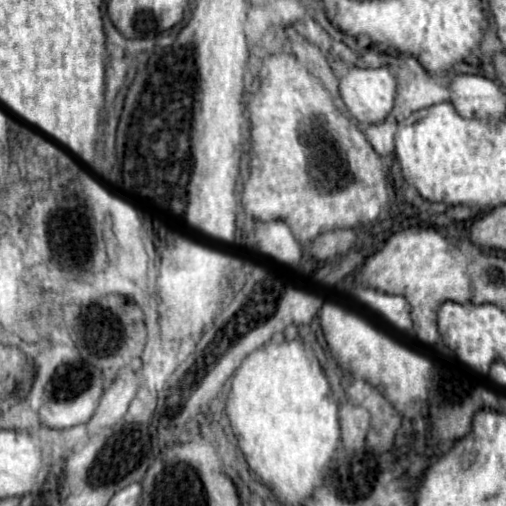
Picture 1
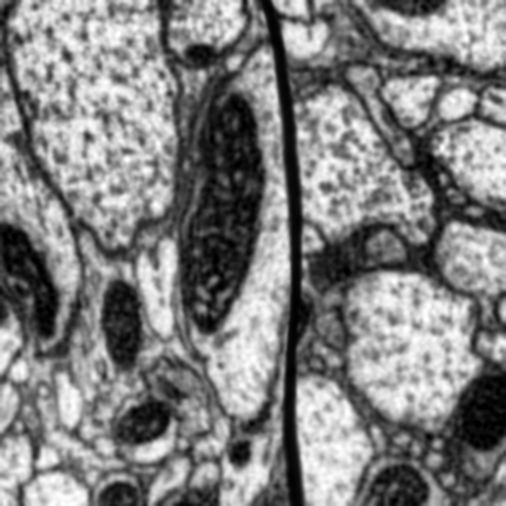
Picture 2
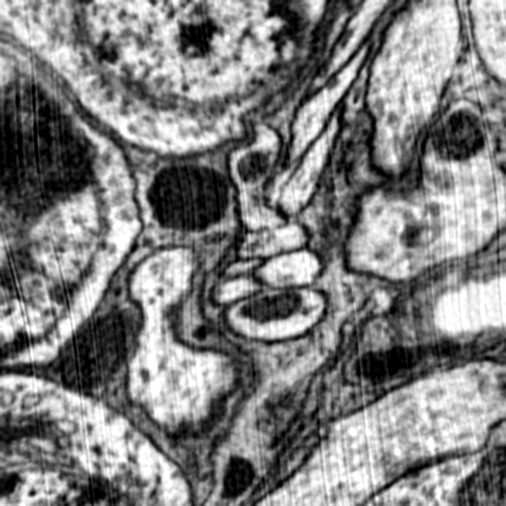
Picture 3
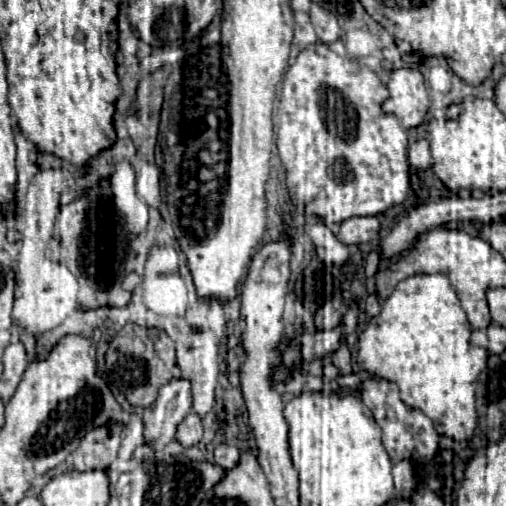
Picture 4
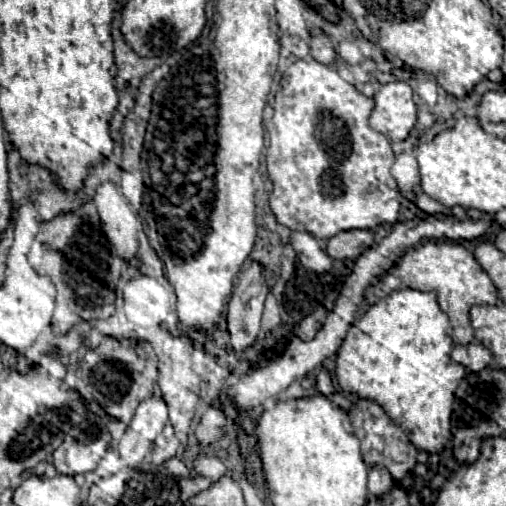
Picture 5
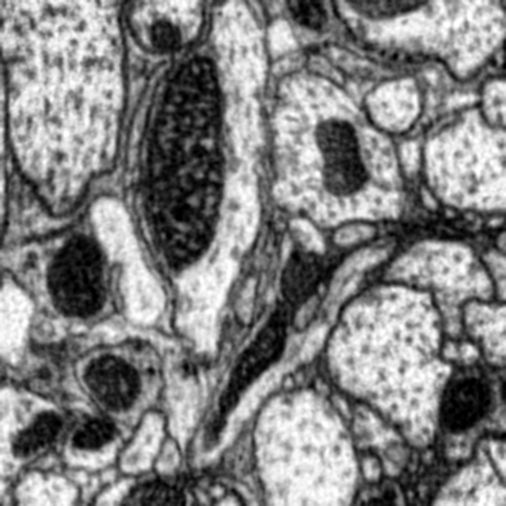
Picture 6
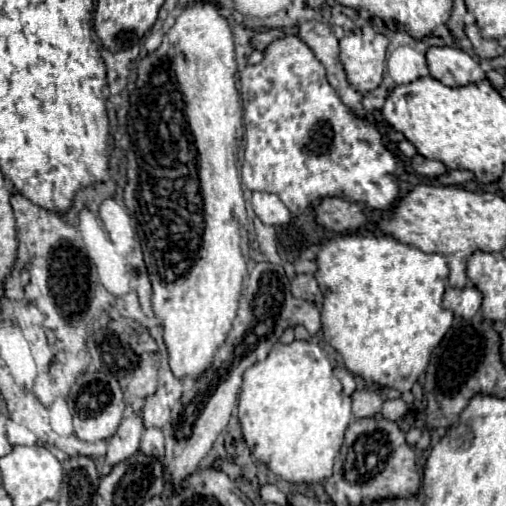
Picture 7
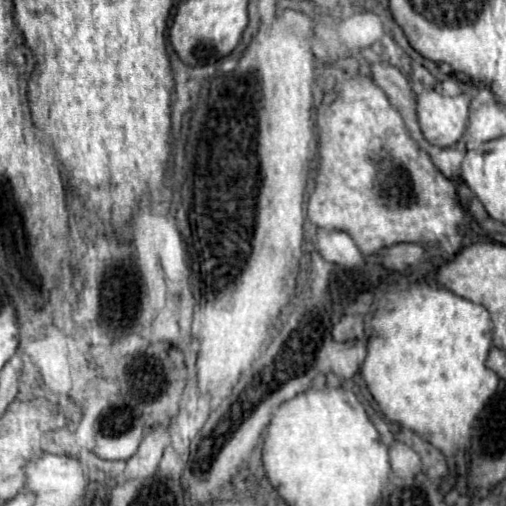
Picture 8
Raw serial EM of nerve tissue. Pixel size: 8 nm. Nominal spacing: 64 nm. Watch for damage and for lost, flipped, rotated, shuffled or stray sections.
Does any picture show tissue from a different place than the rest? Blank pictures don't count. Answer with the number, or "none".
3

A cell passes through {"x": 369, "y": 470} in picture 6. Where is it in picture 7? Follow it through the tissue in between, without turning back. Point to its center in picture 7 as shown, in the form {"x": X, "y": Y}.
{"x": 366, "y": 404}

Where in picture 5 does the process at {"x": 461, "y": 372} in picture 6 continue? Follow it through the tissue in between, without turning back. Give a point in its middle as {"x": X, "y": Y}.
{"x": 484, "y": 404}

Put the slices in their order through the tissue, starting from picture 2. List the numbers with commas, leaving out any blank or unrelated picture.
2, 7, 8, 1, 6, 5, 4

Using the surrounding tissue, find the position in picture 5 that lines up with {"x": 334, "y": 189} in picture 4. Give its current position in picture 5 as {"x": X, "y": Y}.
{"x": 320, "y": 202}

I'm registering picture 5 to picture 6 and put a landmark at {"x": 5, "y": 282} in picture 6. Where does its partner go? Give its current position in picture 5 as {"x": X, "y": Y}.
{"x": 19, "y": 278}

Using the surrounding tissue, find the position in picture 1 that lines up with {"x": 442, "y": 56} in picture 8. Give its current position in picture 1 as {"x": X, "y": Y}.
{"x": 361, "y": 28}

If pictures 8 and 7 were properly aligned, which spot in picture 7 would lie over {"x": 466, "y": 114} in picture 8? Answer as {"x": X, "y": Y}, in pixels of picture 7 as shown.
{"x": 385, "y": 58}

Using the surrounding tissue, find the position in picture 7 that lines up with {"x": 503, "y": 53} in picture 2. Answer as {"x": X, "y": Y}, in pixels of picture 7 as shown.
{"x": 438, "y": 9}

